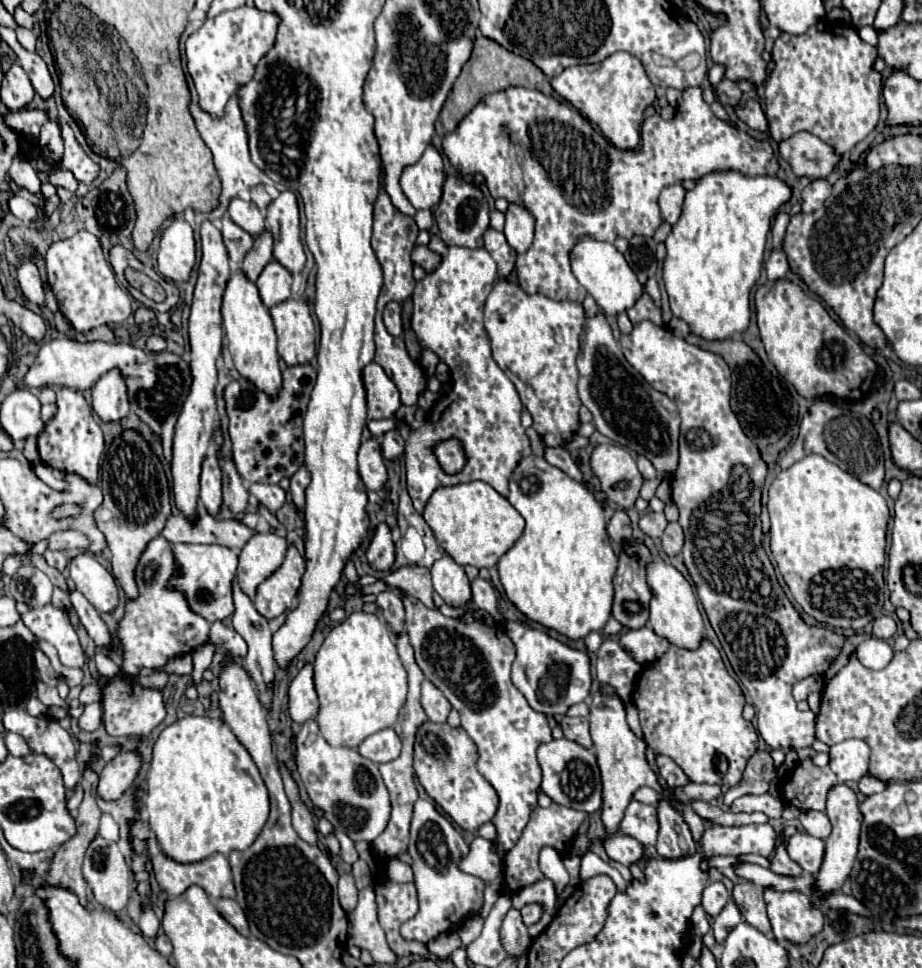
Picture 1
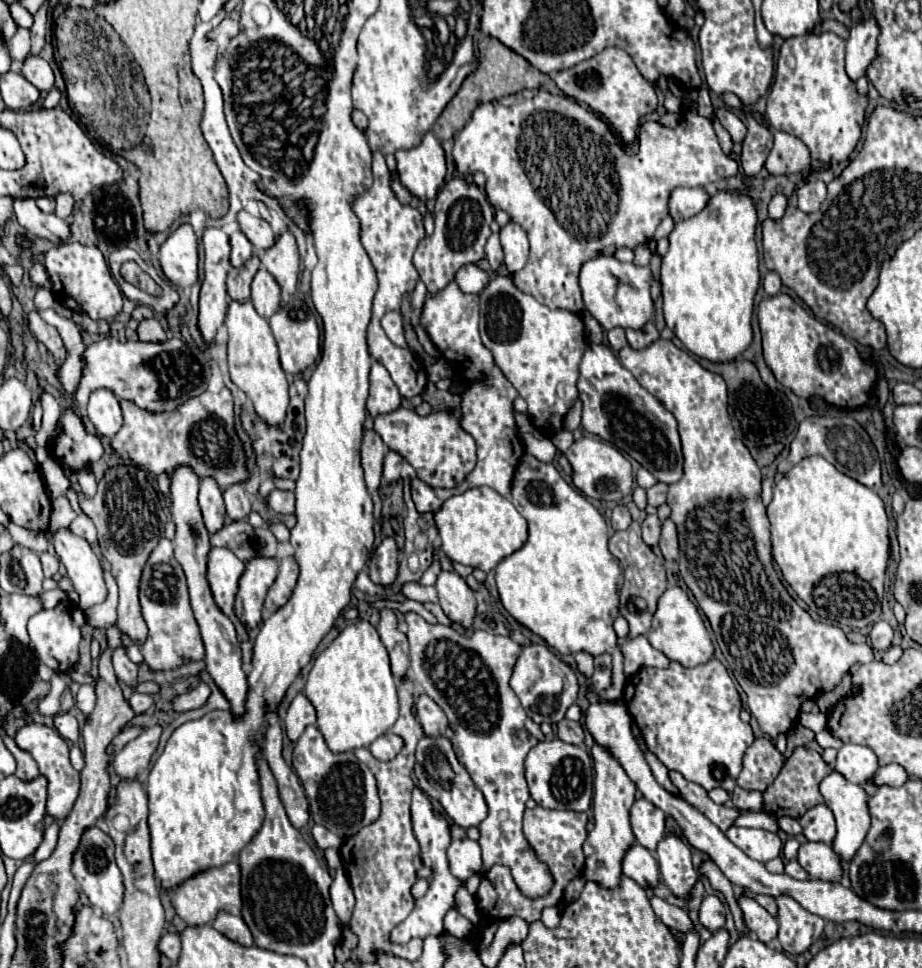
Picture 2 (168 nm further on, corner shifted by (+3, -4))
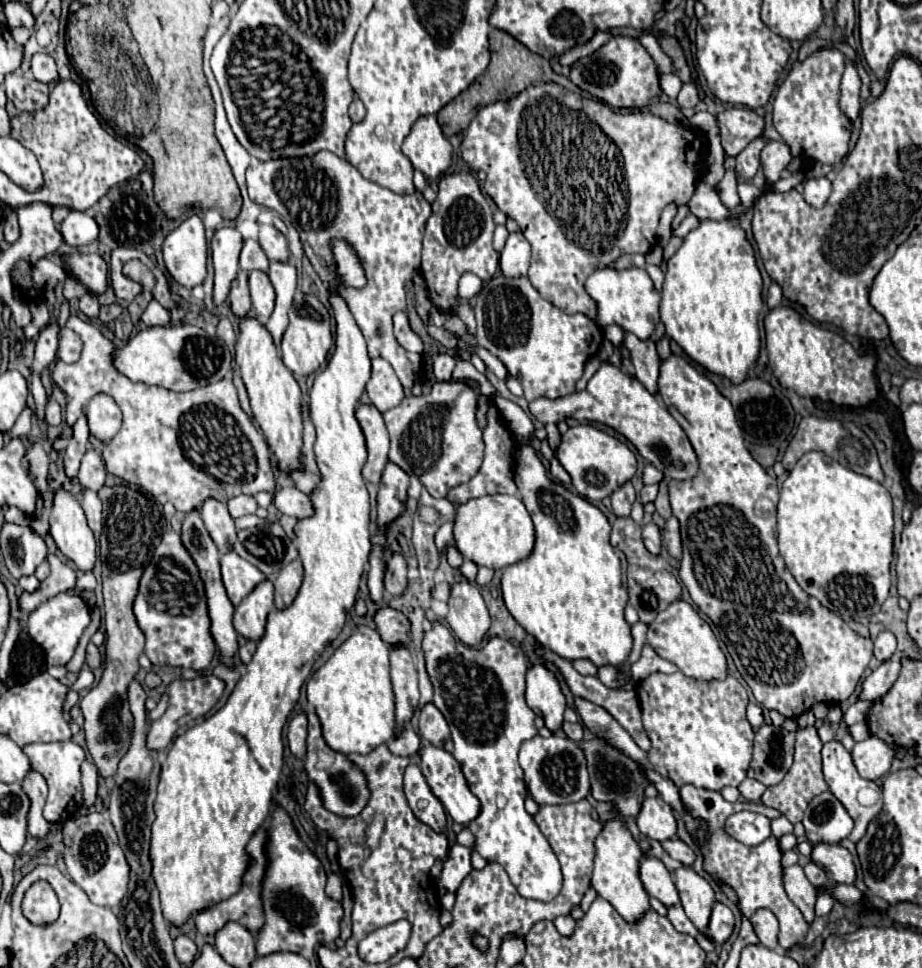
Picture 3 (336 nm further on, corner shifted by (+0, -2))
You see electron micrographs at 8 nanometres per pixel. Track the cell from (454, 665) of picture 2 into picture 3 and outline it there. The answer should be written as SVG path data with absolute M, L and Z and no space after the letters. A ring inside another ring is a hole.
M435 622L433 630L425 632L423 640L423 652L427 660L427 672L435 688L435 698L433 704L441 710L445 716L449 730L451 730L451 740L455 744L453 756L459 762L463 776L467 780L469 790L479 798L481 802L481 812L475 820L469 822L469 830L475 836L475 850L489 862L501 864L511 882L515 884L517 892L523 898L533 898L533 900L543 900L549 902L553 900L559 890L561 890L561 868L557 862L557 856L553 854L549 842L537 828L533 816L525 812L525 798L527 798L527 786L523 782L521 766L517 762L517 752L521 744L533 736L537 736L537 728L533 724L535 714L525 702L525 674L527 674L527 662L521 652L511 640L503 638L491 638L485 642L483 648L469 648L463 642L459 642L449 628L443 624Z

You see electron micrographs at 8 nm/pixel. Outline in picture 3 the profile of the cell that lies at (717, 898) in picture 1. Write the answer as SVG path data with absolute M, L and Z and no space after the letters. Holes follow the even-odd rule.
M715 902L713 914L711 914L711 922L709 922L709 928L707 928L707 936L713 942L723 944L731 936L733 926L735 926L735 916L733 916L731 908L721 904L721 902Z

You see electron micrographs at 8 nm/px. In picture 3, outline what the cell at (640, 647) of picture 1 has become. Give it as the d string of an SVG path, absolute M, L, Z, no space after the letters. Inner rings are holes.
M645 644L641 658L631 666L631 676L633 676L635 682L641 682L641 680L645 680L649 674L653 674L653 672L673 674L673 672L677 672L677 666L673 666L671 662L659 658L659 656L655 654L655 650L653 650L649 644Z

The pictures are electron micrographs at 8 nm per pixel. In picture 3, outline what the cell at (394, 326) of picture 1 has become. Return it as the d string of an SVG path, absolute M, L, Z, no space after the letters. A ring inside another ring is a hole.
M397 312L393 316L393 322L395 322L395 338L399 340L399 344L409 350L409 352L417 352L417 354L423 354L423 342L421 338L409 328L409 320L407 320L407 314L405 312Z

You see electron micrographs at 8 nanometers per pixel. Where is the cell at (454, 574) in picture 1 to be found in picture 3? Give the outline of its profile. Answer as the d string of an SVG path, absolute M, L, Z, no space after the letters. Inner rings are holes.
M459 582L451 586L447 624L465 646L479 646L483 642L491 618L481 592L473 584Z

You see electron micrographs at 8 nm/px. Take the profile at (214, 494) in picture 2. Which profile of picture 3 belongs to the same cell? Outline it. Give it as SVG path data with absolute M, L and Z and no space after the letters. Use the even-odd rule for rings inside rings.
M207 498L201 506L201 520L205 522L211 540L219 548L219 554L229 552L237 540L237 530L227 506L215 498Z

